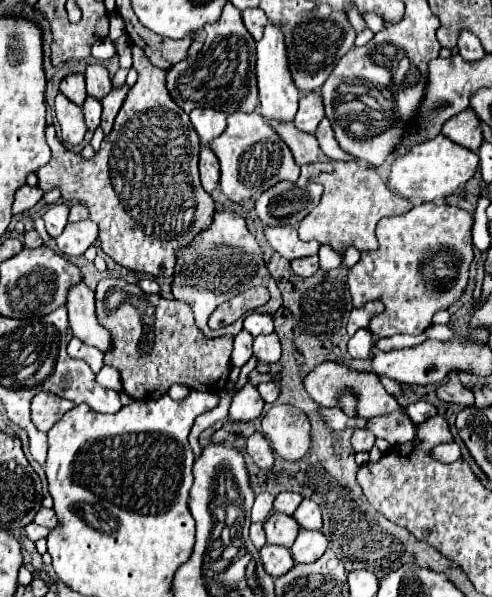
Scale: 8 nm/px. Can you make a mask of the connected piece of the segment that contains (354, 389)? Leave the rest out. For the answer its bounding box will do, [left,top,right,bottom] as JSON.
[306,362,402,420]

